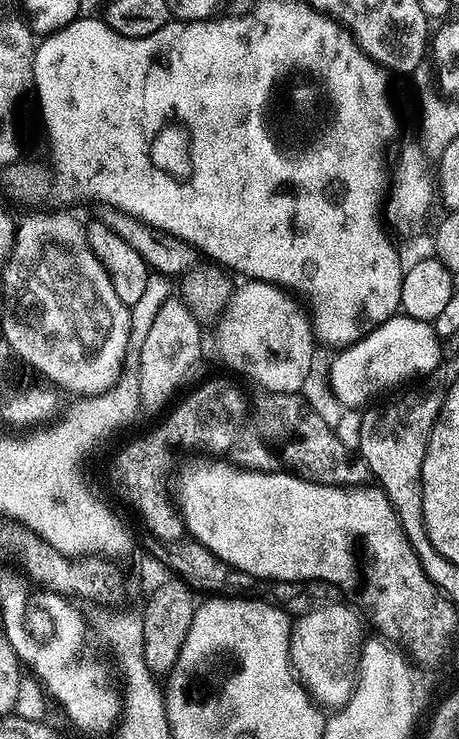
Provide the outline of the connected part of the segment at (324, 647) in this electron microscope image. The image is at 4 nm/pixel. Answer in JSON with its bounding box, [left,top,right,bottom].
[289,604,366,710]

